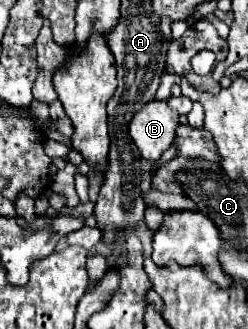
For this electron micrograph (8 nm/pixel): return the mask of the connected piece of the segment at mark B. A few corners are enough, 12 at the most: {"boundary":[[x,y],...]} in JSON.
{"boundary":[[149,101],[133,115],[129,135],[147,161],[175,141],[179,113]]}

